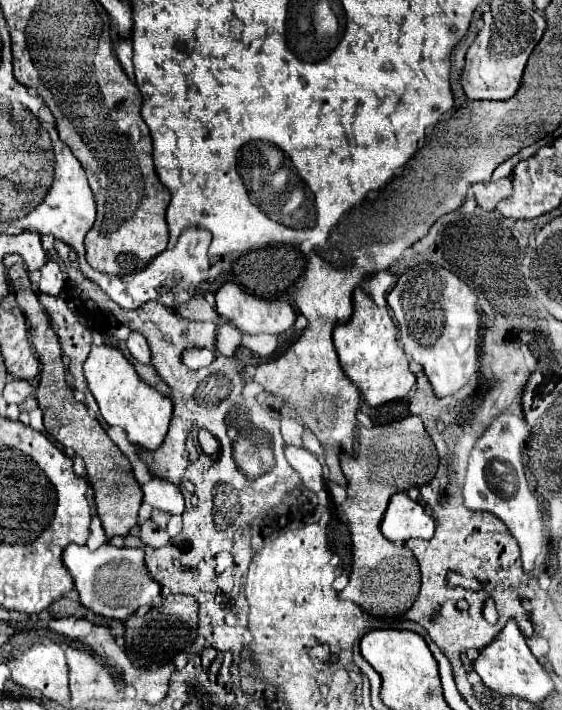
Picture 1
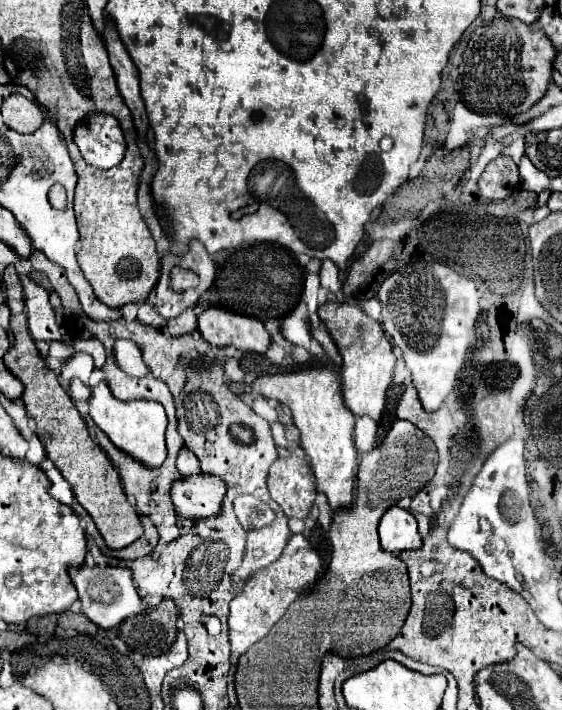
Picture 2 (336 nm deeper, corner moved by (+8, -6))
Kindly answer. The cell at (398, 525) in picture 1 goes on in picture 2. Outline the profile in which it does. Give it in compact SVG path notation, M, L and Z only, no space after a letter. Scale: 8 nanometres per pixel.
M392 506L380 520L380 544L386 552L398 554L404 550L418 550L422 548L422 536L418 534L416 518L400 508Z

